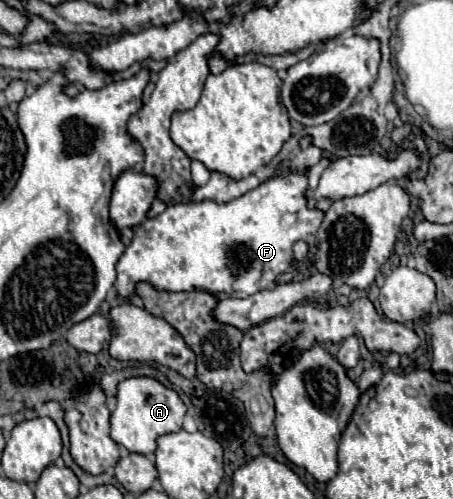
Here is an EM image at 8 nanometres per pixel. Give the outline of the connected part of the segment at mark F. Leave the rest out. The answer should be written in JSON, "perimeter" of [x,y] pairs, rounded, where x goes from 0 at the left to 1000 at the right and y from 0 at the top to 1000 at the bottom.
{"perimeter":[[[616,335],[572,375],[506,407],[417,403],[373,411],[355,431],[320,439],[311,451],[294,455],[298,475],[258,527],[258,587],[267,595],[285,595],[307,563],[333,563],[347,579],[364,583],[444,579],[470,591],[501,587],[506,595],[550,595],[567,583],[603,579],[607,555],[647,531],[647,487],[664,479],[682,491],[687,503],[695,503],[704,487],[700,459],[717,427],[678,415],[678,379],[678,343],[642,343],[638,335]]]}

